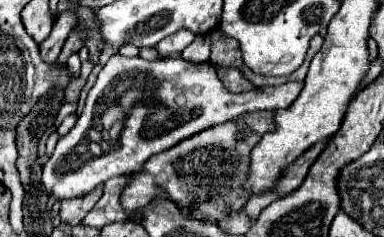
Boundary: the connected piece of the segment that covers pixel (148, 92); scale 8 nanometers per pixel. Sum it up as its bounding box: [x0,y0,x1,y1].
[41,52,303,200]

